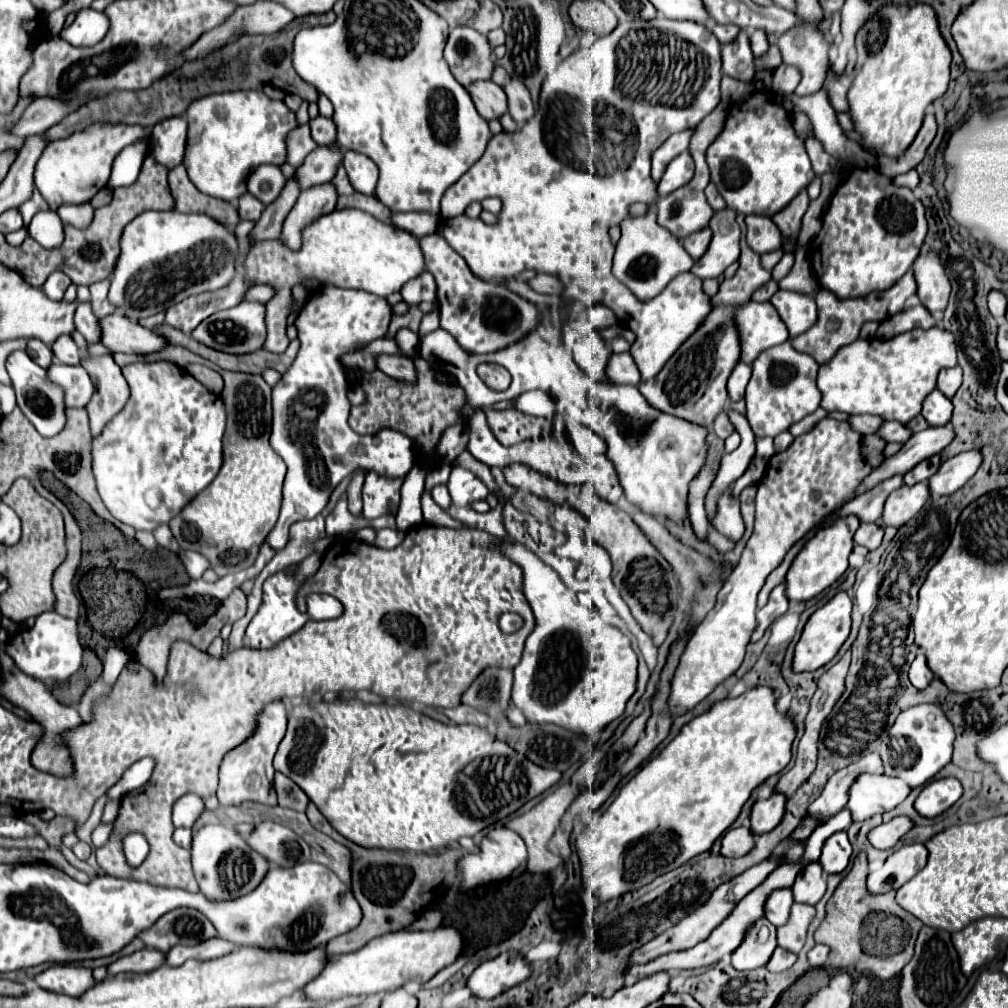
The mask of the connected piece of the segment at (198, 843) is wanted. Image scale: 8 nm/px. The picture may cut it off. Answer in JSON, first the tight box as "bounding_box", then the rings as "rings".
{"bounding_box":[191,823,269,899],"rings":[[[223,823],[203,825],[193,833],[191,861],[201,893],[205,893],[211,899],[237,899],[245,893],[251,893],[269,869],[269,861],[255,853],[247,845],[247,841],[235,831],[233,825]]]}

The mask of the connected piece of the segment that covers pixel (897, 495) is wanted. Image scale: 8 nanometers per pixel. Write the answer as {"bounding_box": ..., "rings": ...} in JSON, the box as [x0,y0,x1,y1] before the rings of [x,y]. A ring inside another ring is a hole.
{"bounding_box":[883,483,929,527],"rings":[[[917,483],[917,485],[903,485],[897,491],[893,491],[887,497],[885,509],[883,509],[883,525],[891,527],[901,527],[905,525],[927,501],[929,489],[927,483]]]}

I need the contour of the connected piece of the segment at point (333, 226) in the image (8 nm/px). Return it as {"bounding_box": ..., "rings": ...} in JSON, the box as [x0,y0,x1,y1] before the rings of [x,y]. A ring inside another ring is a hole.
{"bounding_box":[245,209,427,353],"rings":[[[359,209],[333,211],[329,215],[323,215],[319,221],[313,221],[303,233],[303,249],[299,253],[291,253],[291,251],[283,249],[283,245],[279,245],[279,241],[261,241],[259,245],[255,245],[249,251],[249,255],[245,259],[245,273],[247,273],[249,281],[267,283],[267,285],[275,287],[275,297],[265,305],[267,307],[265,349],[271,353],[283,353],[289,345],[289,337],[285,331],[287,331],[287,309],[289,309],[291,299],[293,299],[291,287],[299,285],[305,277],[307,279],[319,279],[321,285],[331,283],[331,285],[349,287],[349,289],[363,289],[367,293],[373,293],[373,295],[387,299],[389,295],[399,293],[407,281],[419,277],[425,269],[427,269],[427,265],[425,265],[421,245],[413,235],[409,235],[407,231],[395,229],[393,225],[387,225],[383,221],[377,221],[375,217],[371,217],[369,213],[359,211]]]}

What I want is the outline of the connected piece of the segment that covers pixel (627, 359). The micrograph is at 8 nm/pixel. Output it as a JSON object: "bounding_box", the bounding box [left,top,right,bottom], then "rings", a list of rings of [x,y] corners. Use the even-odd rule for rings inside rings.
{"bounding_box":[605,353,639,385],"rings":[[[631,353],[611,355],[605,375],[615,385],[639,385],[639,371],[635,369],[635,361],[631,361]]]}

